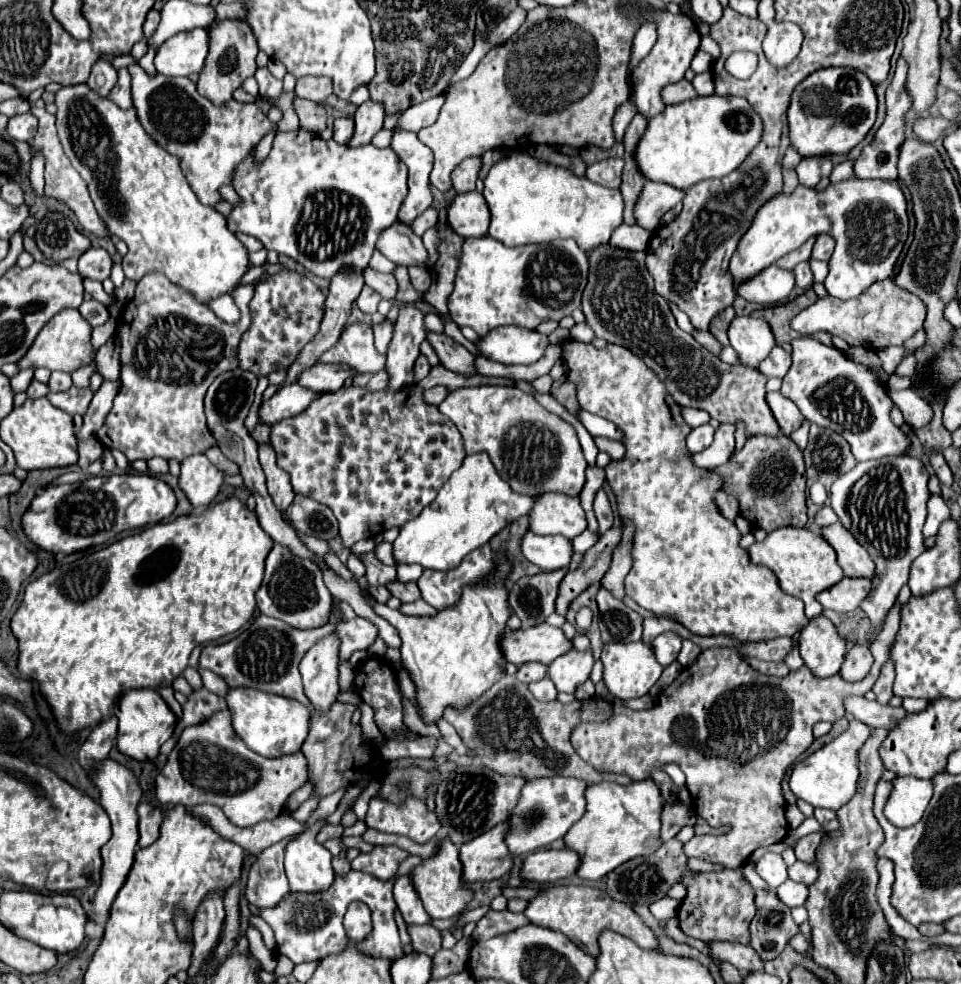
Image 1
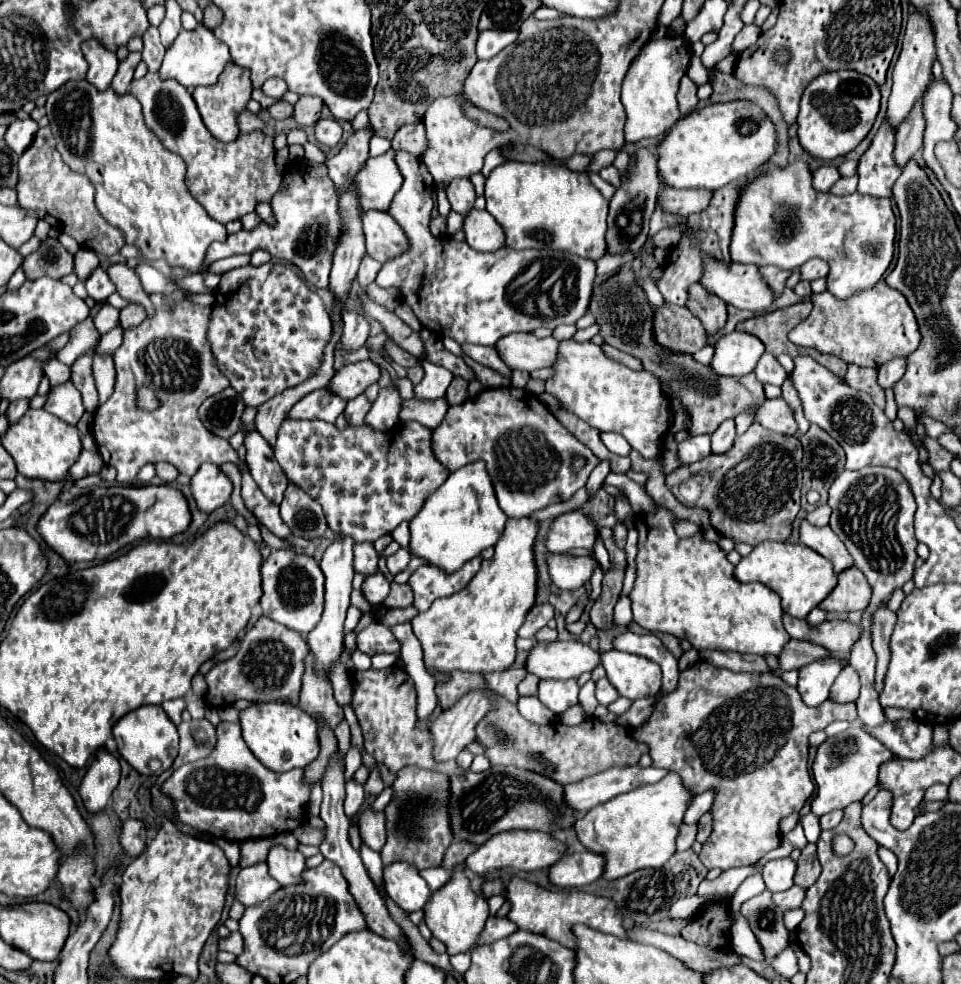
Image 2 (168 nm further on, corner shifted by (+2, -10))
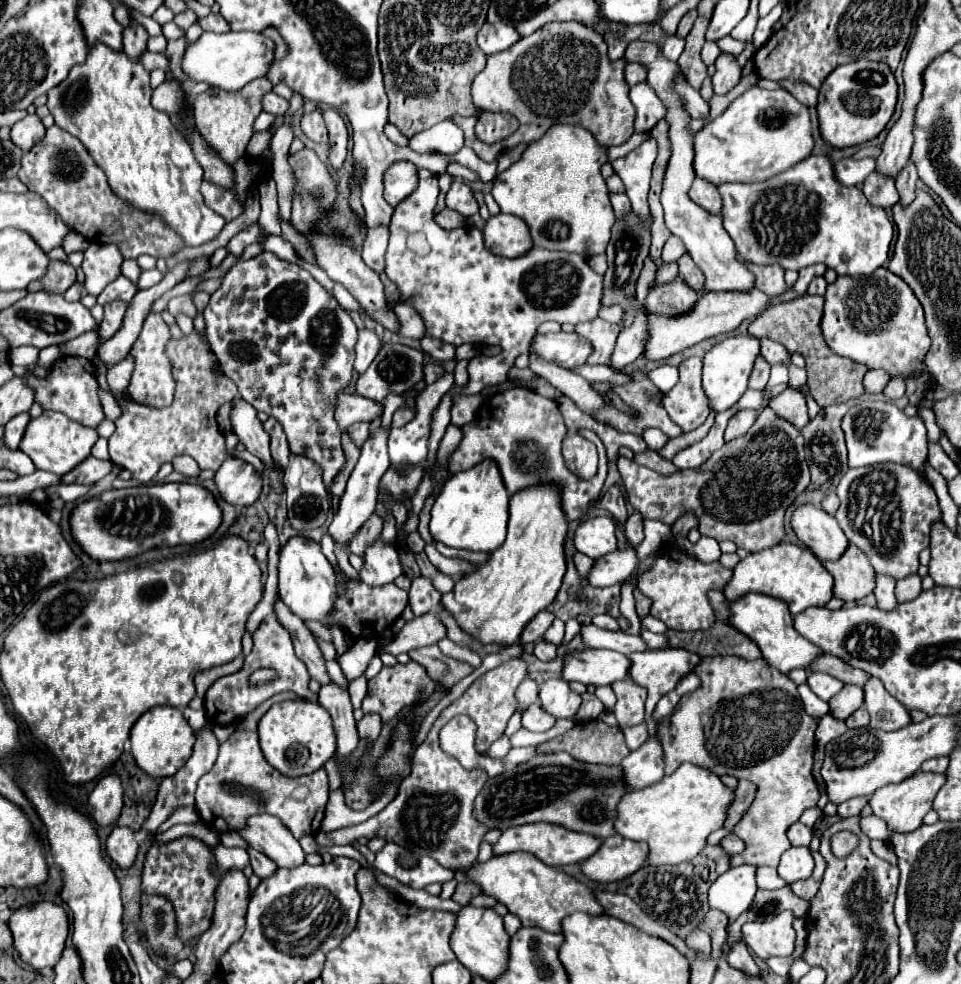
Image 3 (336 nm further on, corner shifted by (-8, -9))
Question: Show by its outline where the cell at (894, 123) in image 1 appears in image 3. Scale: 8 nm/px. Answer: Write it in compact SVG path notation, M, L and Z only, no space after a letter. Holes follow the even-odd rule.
M869 173L865 183L863 183L863 193L869 199L869 203L879 205L879 207L893 207L893 203L899 201L897 189L895 189L895 179L883 173Z

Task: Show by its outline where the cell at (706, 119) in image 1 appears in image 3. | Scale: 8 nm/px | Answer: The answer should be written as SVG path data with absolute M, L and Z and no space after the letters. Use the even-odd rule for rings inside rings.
M761 87L747 89L737 97L723 115L707 123L693 137L695 175L709 183L755 183L765 181L801 159L813 149L809 109L789 91L767 91Z

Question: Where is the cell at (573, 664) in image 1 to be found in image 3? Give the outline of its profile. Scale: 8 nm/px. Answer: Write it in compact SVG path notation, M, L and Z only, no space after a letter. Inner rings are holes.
M549 679L541 685L539 701L541 701L541 707L557 719L575 717L579 705L581 705L581 695L575 693L567 681Z

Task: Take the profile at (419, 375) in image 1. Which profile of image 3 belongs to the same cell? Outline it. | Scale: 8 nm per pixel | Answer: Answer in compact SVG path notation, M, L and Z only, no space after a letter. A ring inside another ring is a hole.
M427 363L425 367L423 367L423 373L425 373L425 383L429 385L429 383L435 383L443 373L445 373L445 369L439 365L439 363Z

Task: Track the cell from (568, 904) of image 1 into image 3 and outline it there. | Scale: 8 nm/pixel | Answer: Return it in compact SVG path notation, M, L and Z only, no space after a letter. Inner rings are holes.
M515 851L513 855L497 855L485 863L473 863L467 871L469 879L479 883L485 895L493 895L505 903L509 913L517 915L525 927L539 927L543 931L561 933L561 921L571 913L583 911L589 915L603 915L605 909L587 885L575 881L567 873L541 863L537 857Z

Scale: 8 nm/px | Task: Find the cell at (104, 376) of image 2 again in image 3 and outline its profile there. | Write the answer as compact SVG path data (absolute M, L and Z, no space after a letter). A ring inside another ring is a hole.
M189 263L177 265L173 271L169 271L165 275L165 279L161 283L157 283L157 287L151 287L151 289L145 289L145 291L137 291L137 295L133 297L133 301L131 301L131 305L129 305L129 309L125 313L121 329L97 349L97 357L101 359L101 363L105 363L107 369L113 367L115 363L119 363L121 359L125 359L125 355L131 351L133 343L137 341L137 337L141 333L143 321L149 315L151 303L157 297L161 297L165 291L175 287L179 281L183 281L181 275L185 275L185 267L189 267Z

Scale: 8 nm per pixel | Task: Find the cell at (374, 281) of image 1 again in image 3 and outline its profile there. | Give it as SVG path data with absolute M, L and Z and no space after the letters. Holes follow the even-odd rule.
M377 227L377 229L367 229L365 245L363 245L363 261L367 267L371 267L377 273L383 273L385 269L385 251L389 243L389 229L387 227Z

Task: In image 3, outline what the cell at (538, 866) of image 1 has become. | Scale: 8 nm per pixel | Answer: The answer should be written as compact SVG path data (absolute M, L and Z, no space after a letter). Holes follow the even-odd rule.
M621 835L607 837L597 853L581 863L581 871L587 879L597 883L621 881L647 863L645 843L623 839Z

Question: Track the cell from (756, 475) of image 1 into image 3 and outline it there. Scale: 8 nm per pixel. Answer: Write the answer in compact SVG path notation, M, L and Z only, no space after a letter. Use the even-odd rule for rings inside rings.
M765 407L753 427L741 437L735 439L733 443L725 443L719 451L715 451L707 463L703 463L697 469L687 469L687 471L677 471L669 477L659 475L643 465L637 465L633 459L619 457L617 461L623 485L627 489L629 503L645 517L645 519L657 519L667 525L673 525L675 519L687 511L695 511L699 517L699 531L701 535L709 535L717 541L729 539L737 547L743 547L745 551L763 551L767 547L773 547L783 541L785 537L785 527L783 527L783 517L785 511L793 505L797 495L801 495L807 485L809 485L809 467L805 461L805 451L803 451L803 439L801 433L787 423L785 419L777 417L769 407Z

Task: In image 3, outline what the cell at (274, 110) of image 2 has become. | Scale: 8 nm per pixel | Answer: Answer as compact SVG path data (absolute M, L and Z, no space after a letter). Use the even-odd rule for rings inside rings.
M273 91L265 95L265 99L263 99L263 111L273 113L273 115L285 115L287 109L289 109L289 101L287 99L275 95Z

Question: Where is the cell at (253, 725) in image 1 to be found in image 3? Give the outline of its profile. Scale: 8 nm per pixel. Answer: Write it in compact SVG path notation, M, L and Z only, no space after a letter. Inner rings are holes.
M283 701L275 703L259 721L259 745L265 759L287 777L299 777L321 769L335 751L335 733L331 715L319 705L309 701Z

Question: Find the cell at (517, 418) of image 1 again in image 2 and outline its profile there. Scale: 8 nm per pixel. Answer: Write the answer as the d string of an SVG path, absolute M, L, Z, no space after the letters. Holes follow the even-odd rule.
M515 386L487 388L479 396L449 406L445 420L433 430L435 458L455 472L475 460L487 462L487 472L493 480L501 510L511 516L529 516L541 508L569 500L579 488L587 484L591 470L599 458L579 442L529 390ZM573 454L587 458L587 466L579 472L571 470Z

